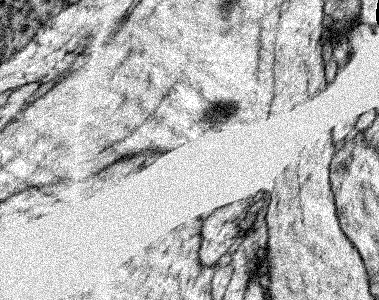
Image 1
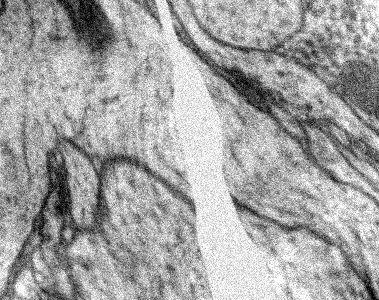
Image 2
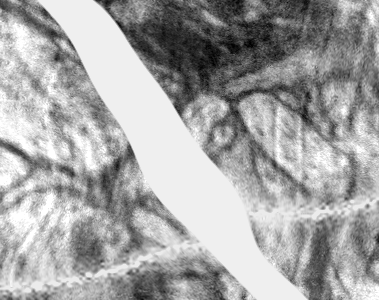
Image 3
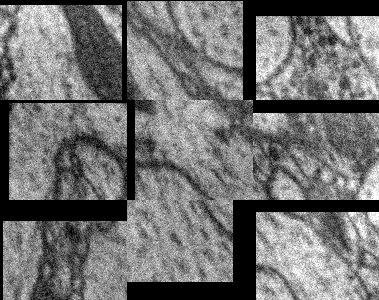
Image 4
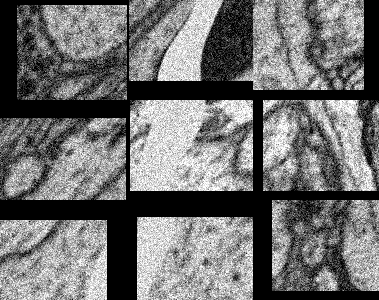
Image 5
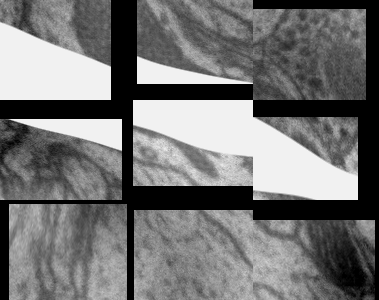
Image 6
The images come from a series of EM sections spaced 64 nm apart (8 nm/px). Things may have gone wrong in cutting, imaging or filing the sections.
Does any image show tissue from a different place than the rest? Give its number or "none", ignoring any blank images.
3

